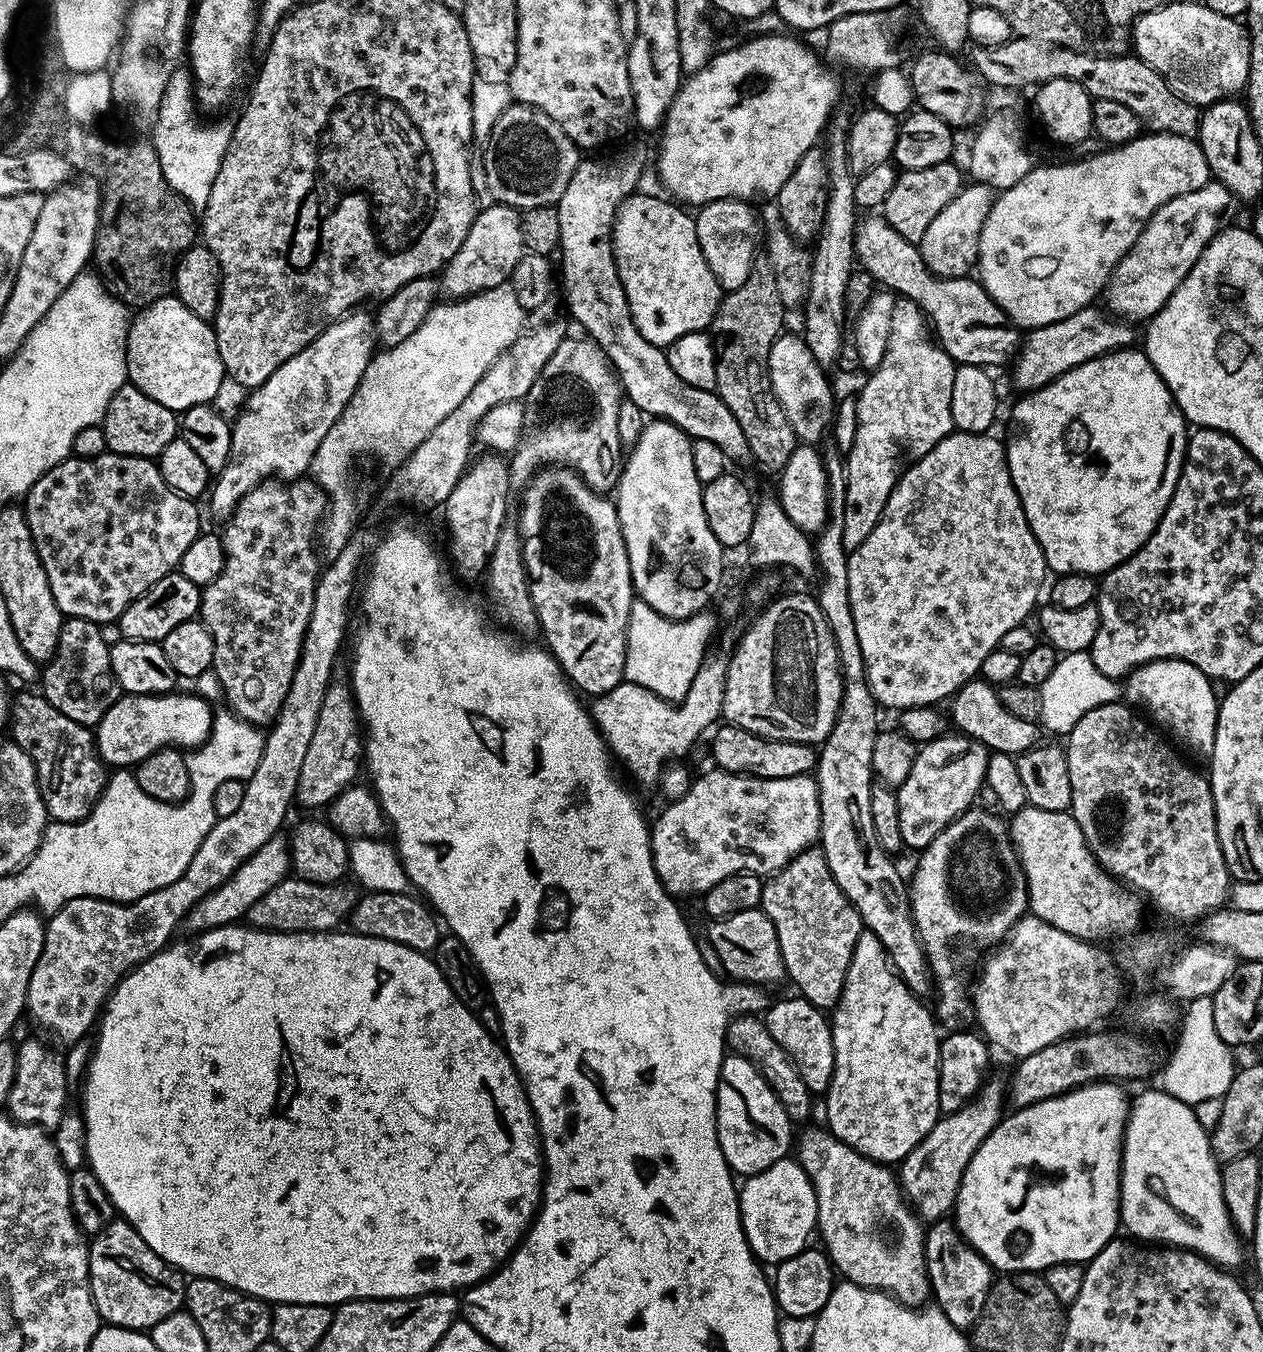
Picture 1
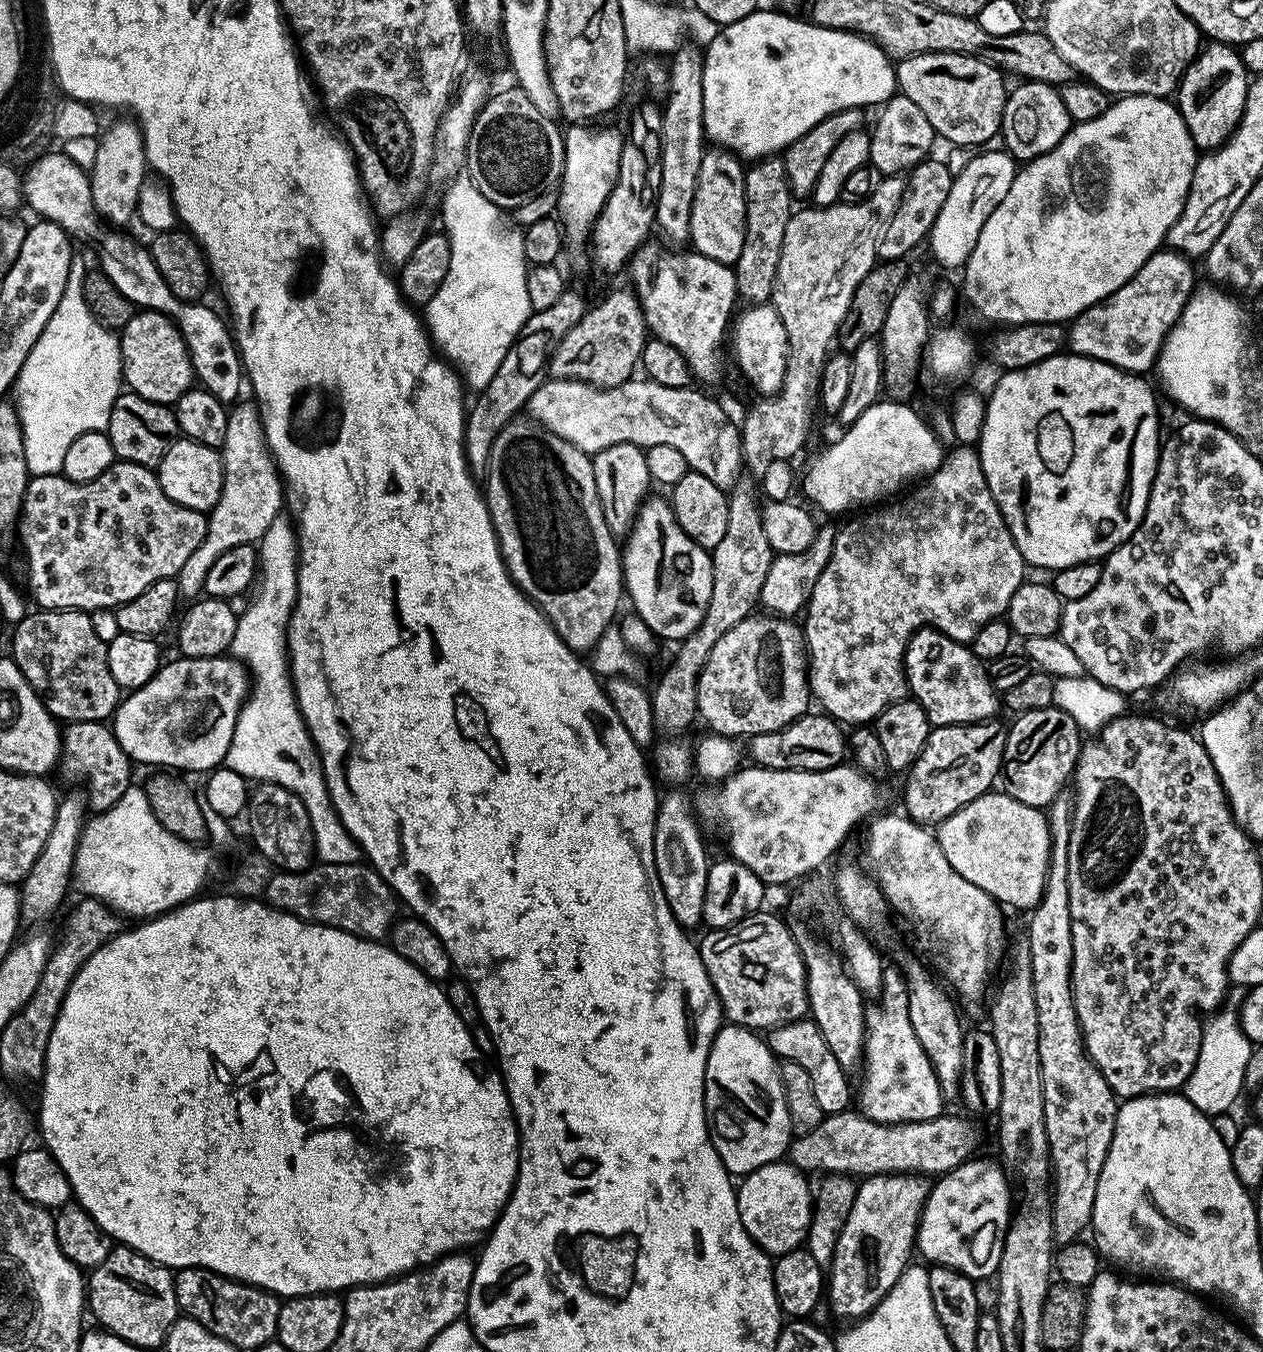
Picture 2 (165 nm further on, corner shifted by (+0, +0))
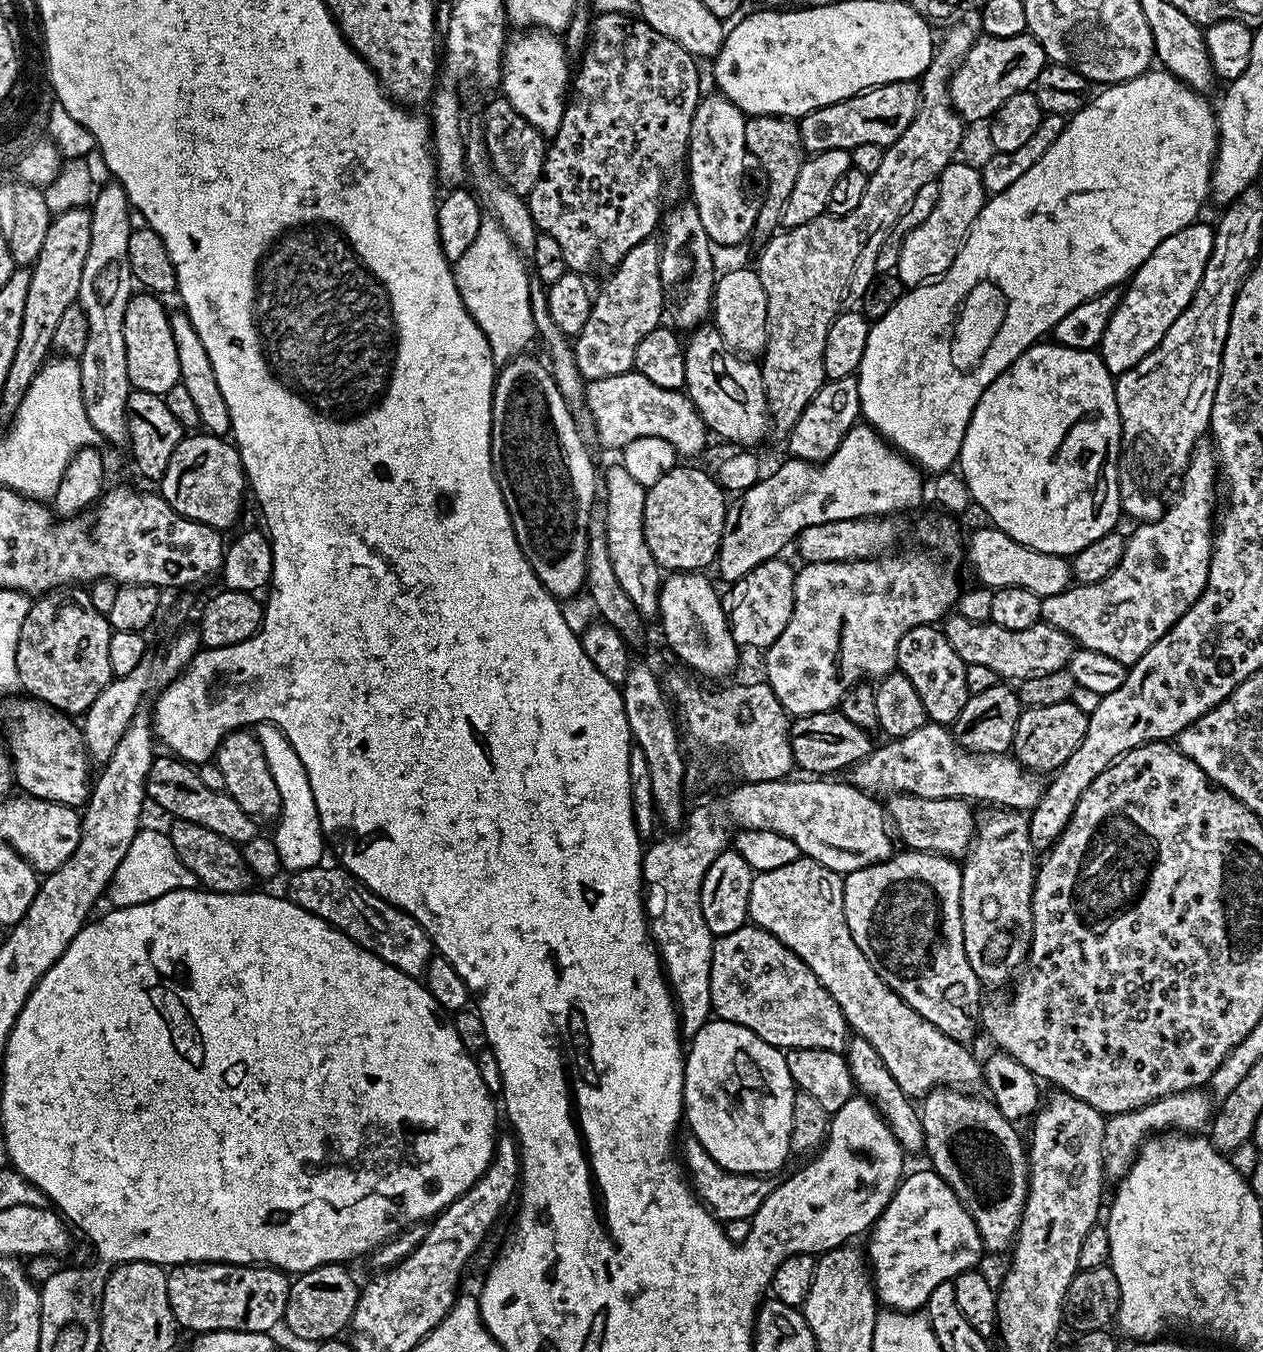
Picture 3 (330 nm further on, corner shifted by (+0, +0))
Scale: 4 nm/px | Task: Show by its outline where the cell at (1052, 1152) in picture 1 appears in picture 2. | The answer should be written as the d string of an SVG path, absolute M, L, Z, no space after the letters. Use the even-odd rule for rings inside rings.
M976 1159L965 1160L931 1185L928 1201L924 1203L920 1225L916 1231L915 1251L919 1255L921 1252L929 1265L949 1268L970 1277L973 1282L981 1282L980 1280L986 1279L987 1276L988 1279L995 1277L1000 1267L1004 1233L1007 1232L1008 1222L1014 1215L1014 1192L1010 1187L1009 1173L999 1163L996 1165L992 1160Z

